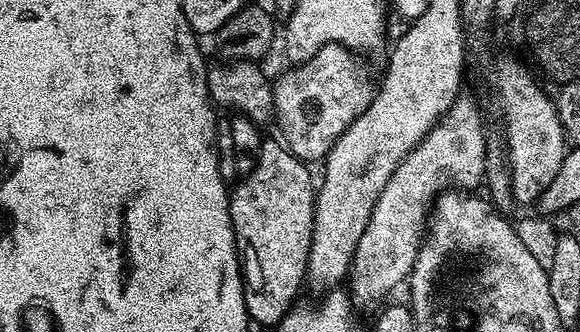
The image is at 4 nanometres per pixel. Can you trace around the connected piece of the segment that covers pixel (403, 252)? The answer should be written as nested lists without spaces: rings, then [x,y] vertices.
[[[458,95],[451,107],[427,131],[427,135],[413,148],[395,167],[387,187],[383,187],[383,195],[379,195],[375,211],[367,223],[367,231],[363,231],[363,239],[359,239],[359,247],[355,247],[353,266],[349,269],[347,292],[350,301],[358,310],[367,309],[371,305],[380,306],[385,296],[404,282],[415,265],[417,252],[421,249],[423,234],[427,229],[427,218],[434,208],[435,202],[450,187],[457,191],[473,191],[485,180],[485,125],[481,122],[481,113],[477,105],[466,95]]]

